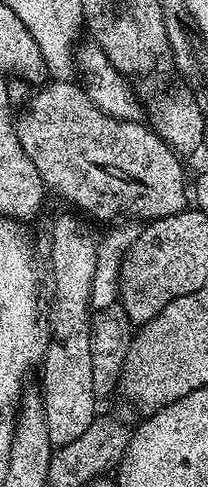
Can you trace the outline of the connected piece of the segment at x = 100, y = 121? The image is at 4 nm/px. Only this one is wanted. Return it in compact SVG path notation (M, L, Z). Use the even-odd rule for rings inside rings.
M52 79L41 84L16 117L18 143L22 143L22 151L30 155L30 163L38 167L45 188L78 207L76 209L85 216L104 221L130 212L144 221L181 213L189 204L190 187L184 183L184 165L180 162L183 160L176 150L171 149L147 124L140 125L137 120L122 121L103 113L88 97L87 90L74 82L72 79Z

